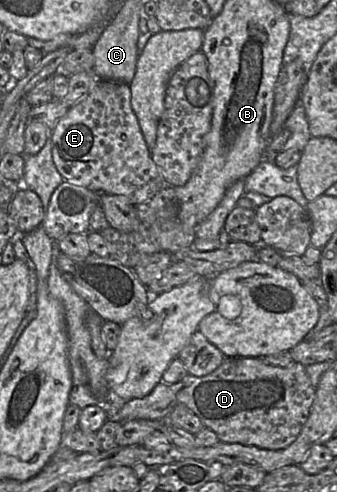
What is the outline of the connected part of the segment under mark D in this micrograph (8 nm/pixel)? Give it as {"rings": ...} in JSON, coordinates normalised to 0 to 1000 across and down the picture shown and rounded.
{"rings":[[[671,728],[629,758],[582,766],[555,762],[519,780],[475,776],[430,807],[377,815],[350,837],[350,856],[401,852],[472,854],[501,846],[531,821],[558,827],[605,868],[635,876],[659,900],[706,900],[792,915],[834,915],[866,902],[908,860],[932,815],[938,789],[926,785],[905,744],[866,738],[852,746],[789,740],[777,728]]]}

